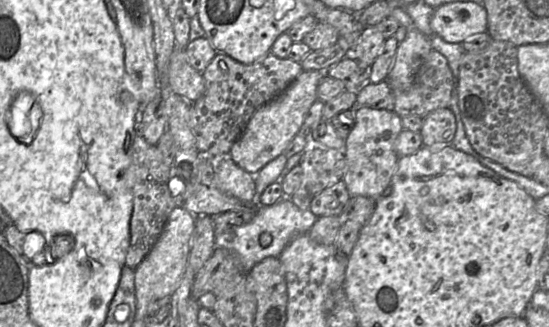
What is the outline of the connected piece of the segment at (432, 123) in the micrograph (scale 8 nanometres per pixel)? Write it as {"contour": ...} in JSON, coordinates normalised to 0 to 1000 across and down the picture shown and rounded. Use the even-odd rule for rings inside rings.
{"contour":[[[818,327],[800,330],[770,361],[765,413],[770,446],[821,440],[831,401],[831,370]]]}

